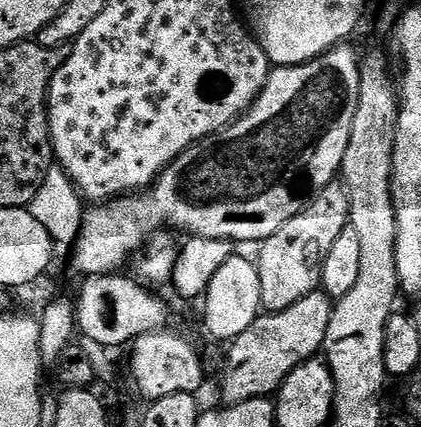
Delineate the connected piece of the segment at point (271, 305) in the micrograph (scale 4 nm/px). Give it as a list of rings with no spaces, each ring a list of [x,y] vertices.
[[[342,184],[326,186],[305,209],[293,220],[281,224],[273,236],[258,247],[261,278],[261,306],[266,313],[280,314],[285,308],[293,308],[297,300],[305,300],[314,290],[320,289],[323,281],[325,256],[333,248],[337,236],[345,232],[351,220],[347,187]]]

